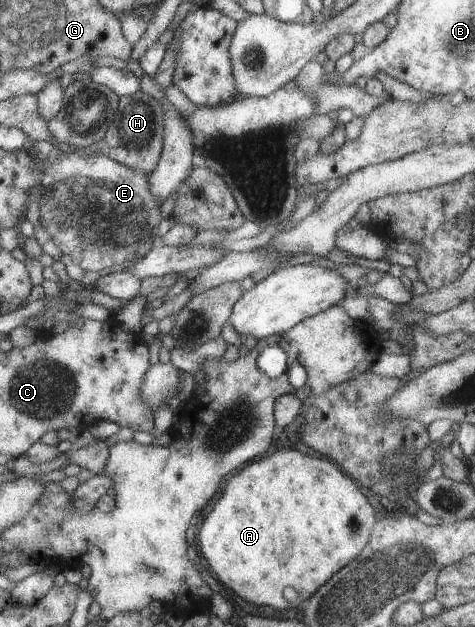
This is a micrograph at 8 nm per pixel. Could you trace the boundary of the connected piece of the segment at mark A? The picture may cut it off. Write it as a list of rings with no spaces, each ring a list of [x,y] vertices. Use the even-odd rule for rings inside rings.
[[[281,449],[275,451],[275,453],[271,453],[269,457],[263,457],[259,461],[249,463],[249,465],[240,468],[235,472],[235,475],[231,475],[227,479],[227,483],[223,486],[223,491],[221,491],[219,499],[217,499],[213,509],[207,513],[201,523],[201,527],[199,527],[197,543],[199,543],[201,555],[205,558],[209,569],[221,581],[224,589],[231,589],[233,593],[239,595],[241,599],[249,601],[249,603],[265,605],[265,607],[273,607],[273,609],[279,609],[281,611],[281,609],[291,609],[291,607],[295,607],[301,601],[307,601],[336,571],[339,571],[341,567],[351,562],[352,559],[355,559],[359,551],[365,547],[365,543],[369,541],[369,533],[371,533],[373,521],[375,521],[375,517],[373,517],[371,505],[359,493],[355,481],[351,477],[347,477],[347,474],[343,473],[337,464],[327,461],[327,458],[309,457],[309,455],[304,455],[295,449]],[[287,587],[297,593],[296,599],[291,599],[291,601],[283,599],[281,593]]]

